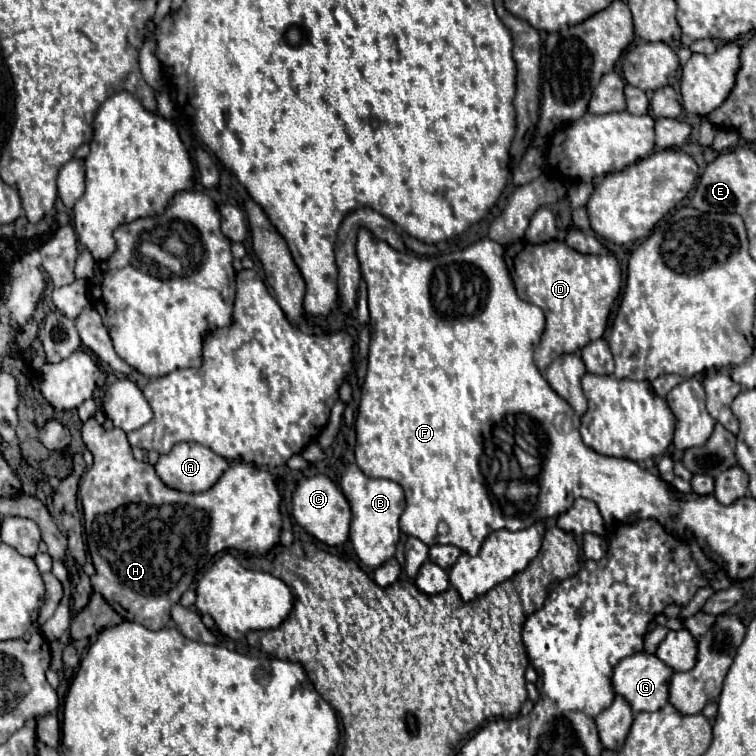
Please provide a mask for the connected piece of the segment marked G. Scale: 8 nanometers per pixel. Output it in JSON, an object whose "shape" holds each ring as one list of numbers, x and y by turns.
{"shape":[[638,652,634,656,624,658,616,668,612,676,612,686,614,690,624,696,634,712,654,712,660,710,668,702,668,684,674,676,674,670,664,664,656,654,650,652]]}

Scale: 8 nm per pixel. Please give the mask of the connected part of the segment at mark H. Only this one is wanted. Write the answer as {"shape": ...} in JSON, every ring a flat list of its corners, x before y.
{"shape":[[94,418,83,423,82,439,94,454,92,468,80,480,80,498,84,510,86,542,96,566,92,588,128,622,138,622,148,630,162,630,170,622,170,608,188,590,192,580,212,558,228,548,264,556,280,540,282,514,278,476,250,464,232,464,220,480,206,492,188,494,166,486,150,462,138,462,132,456,126,433,120,428,104,430]]}

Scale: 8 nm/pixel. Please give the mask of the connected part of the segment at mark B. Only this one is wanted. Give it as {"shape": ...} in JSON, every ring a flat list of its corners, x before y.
{"shape":[[350,464,340,480,340,488,344,496,348,498,352,506,352,526,350,526,350,542,354,546,354,552,358,558,370,566,370,568,380,568,384,562,388,562,394,552,396,544,400,538,400,528,398,520,400,514,406,508,404,502,404,490,400,484,392,480,378,480,378,478,368,478,362,474,362,470,356,464]]}

